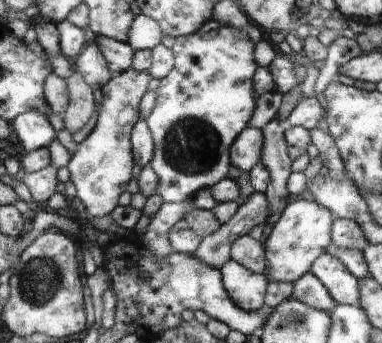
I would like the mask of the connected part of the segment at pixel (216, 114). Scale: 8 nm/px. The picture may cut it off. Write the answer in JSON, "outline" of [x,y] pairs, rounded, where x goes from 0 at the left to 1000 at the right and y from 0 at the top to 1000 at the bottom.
{"outline":[[[550,58],[526,79],[516,93],[503,102],[466,108],[455,134],[448,140],[453,149],[455,190],[445,213],[427,224],[414,245],[406,268],[406,309],[398,315],[393,335],[385,341],[382,356],[401,405],[401,466],[390,481],[411,516],[411,566],[424,577],[427,592],[471,592],[503,580],[505,569],[529,551],[552,551],[565,536],[579,531],[592,513],[599,510],[602,490],[607,487],[605,458],[599,446],[607,437],[607,423],[620,411],[620,399],[631,394],[657,350],[662,347],[668,318],[673,315],[668,257],[665,257],[665,210],[675,210],[670,175],[665,175],[665,128],[654,111],[634,87],[597,76],[597,70],[576,70],[565,58]]]}

